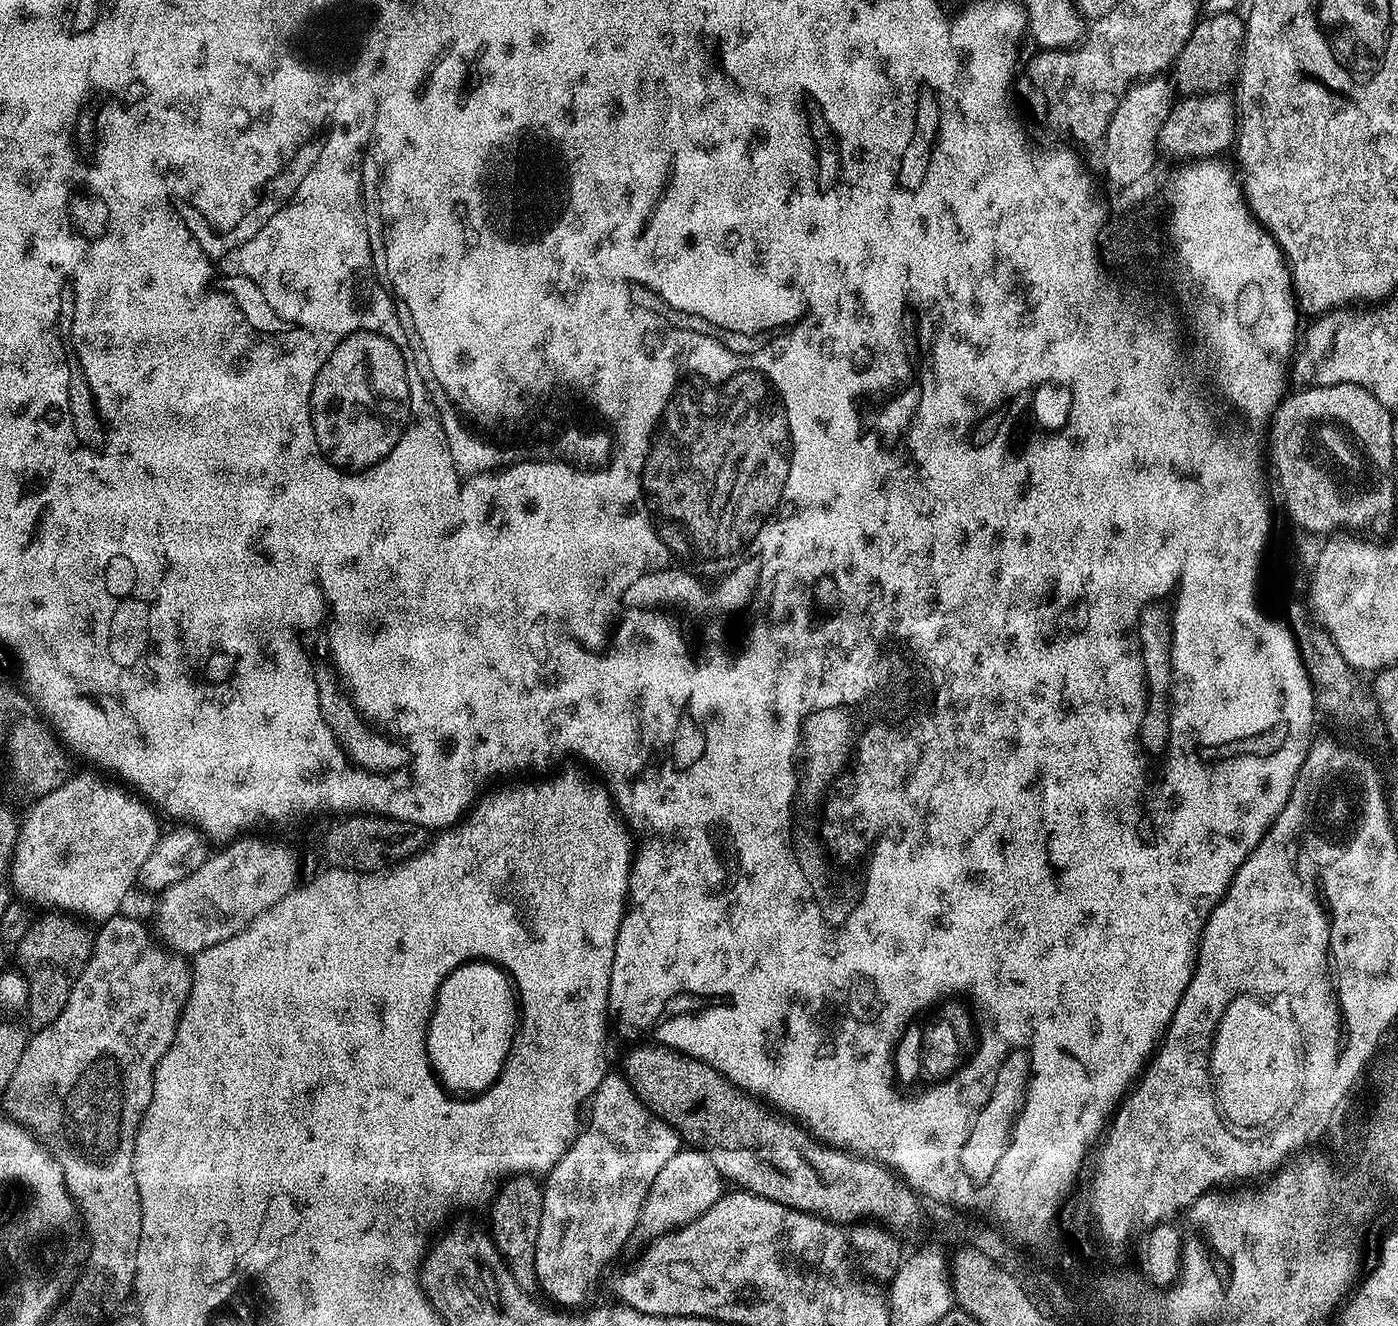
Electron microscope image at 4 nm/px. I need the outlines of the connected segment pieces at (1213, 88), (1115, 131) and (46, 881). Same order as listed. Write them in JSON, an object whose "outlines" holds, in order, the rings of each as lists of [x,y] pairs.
{"outlines":[[[[1235,11],[1217,12],[1209,15],[1209,20],[1197,19],[1190,38],[1186,46],[1182,46],[1174,65],[1174,88],[1177,93],[1223,92],[1239,77],[1246,20],[1243,15],[1236,15],[1240,14]]],[[[1164,78],[1141,79],[1132,85],[1129,92],[1124,93],[1122,102],[1114,114],[1114,122],[1111,135],[1108,136],[1106,150],[1103,152],[1104,176],[1110,176],[1112,180],[1135,180],[1145,170],[1154,168],[1156,156],[1158,157],[1158,134],[1162,130],[1162,122],[1170,114],[1174,103],[1174,88]]],[[[80,772],[77,776],[75,773],[69,775],[68,781],[58,786],[58,790],[35,801],[36,805],[19,825],[16,848],[12,852],[10,884],[15,895],[17,892],[32,904],[45,904],[43,907],[48,910],[56,909],[80,918],[89,916],[95,922],[108,920],[123,909],[120,907],[132,884],[134,888],[137,883],[142,862],[150,858],[150,850],[156,845],[157,813],[139,795],[116,784],[107,784],[92,772]]]]}

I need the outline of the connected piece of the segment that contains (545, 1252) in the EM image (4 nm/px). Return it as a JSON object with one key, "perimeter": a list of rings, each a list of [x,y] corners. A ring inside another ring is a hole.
{"perimeter":[[[605,1074],[592,1094],[591,1107],[592,1121],[583,1125],[574,1143],[551,1172],[547,1173],[542,1184],[544,1197],[536,1244],[537,1282],[560,1306],[583,1302],[584,1291],[599,1278],[600,1271],[623,1250],[632,1231],[637,1231],[643,1203],[646,1202],[647,1192],[659,1170],[682,1148],[679,1133],[667,1122],[658,1119],[640,1101],[623,1075]]]}

